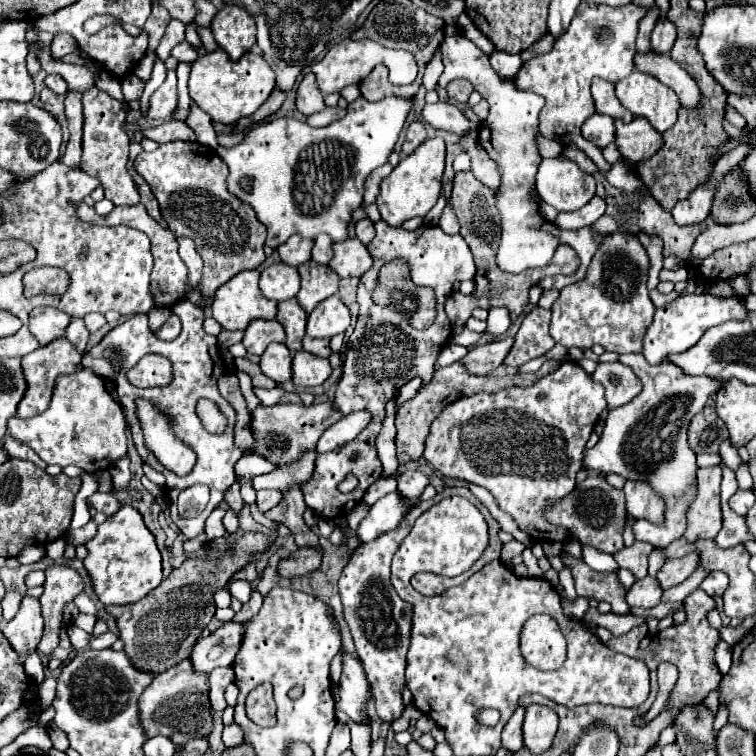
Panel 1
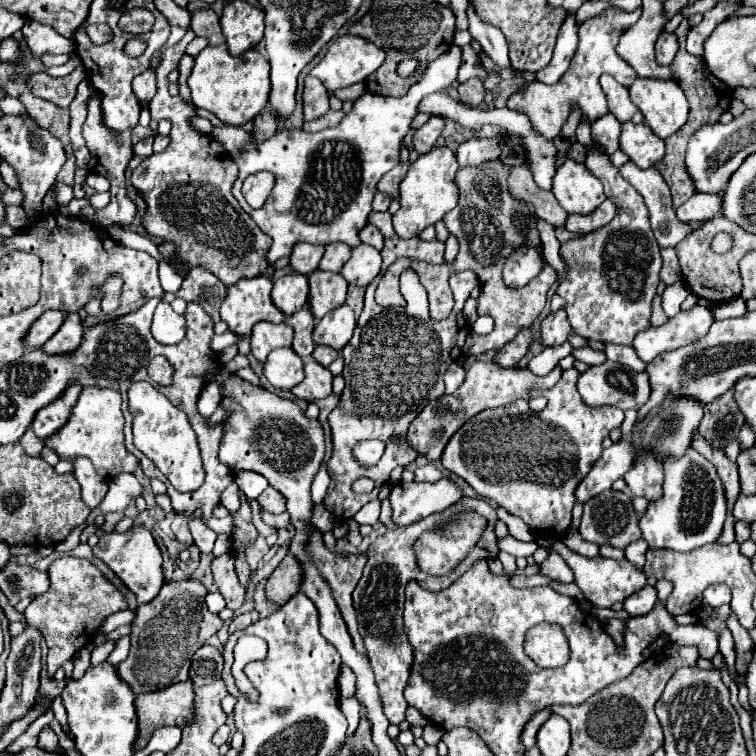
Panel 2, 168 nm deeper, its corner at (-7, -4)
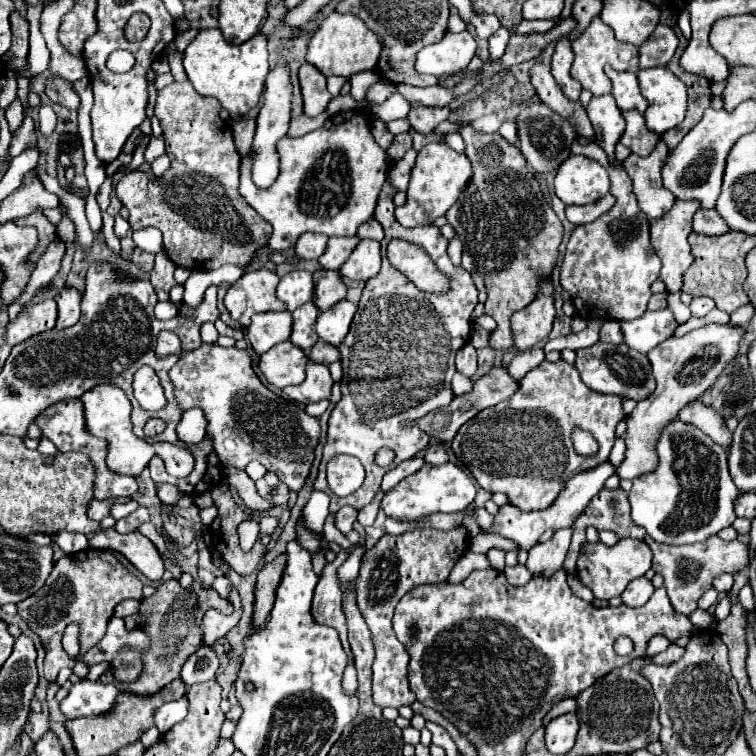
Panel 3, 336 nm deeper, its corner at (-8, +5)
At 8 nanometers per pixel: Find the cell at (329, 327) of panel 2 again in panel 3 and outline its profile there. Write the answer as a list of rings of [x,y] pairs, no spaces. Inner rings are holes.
[[[343,299],[337,305],[333,305],[329,311],[319,313],[319,319],[315,325],[319,339],[323,339],[329,345],[339,345],[349,333],[349,325],[355,311],[357,311],[357,305]]]

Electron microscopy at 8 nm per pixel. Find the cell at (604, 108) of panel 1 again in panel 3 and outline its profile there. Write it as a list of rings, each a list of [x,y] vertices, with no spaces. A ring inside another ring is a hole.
[[[611,65],[605,67],[607,77],[613,81],[613,97],[617,101],[617,107],[621,111],[637,110],[644,114],[648,107],[648,101],[639,91],[637,75],[631,71],[615,71]]]

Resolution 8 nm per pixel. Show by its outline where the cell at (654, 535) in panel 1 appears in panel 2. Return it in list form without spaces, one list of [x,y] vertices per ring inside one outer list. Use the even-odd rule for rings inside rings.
[[[688,448],[682,458],[666,460],[664,472],[664,496],[658,502],[650,502],[646,516],[640,518],[642,538],[650,548],[668,548],[676,552],[690,552],[714,542],[726,520],[726,498],[716,468],[694,448]]]

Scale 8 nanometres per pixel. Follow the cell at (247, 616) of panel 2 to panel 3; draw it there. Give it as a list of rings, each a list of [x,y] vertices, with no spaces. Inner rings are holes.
[[[209,609],[201,621],[201,633],[203,633],[203,643],[213,647],[213,643],[217,643],[219,639],[223,639],[227,635],[227,631],[231,627],[237,625],[237,621],[241,619],[241,611],[233,611],[231,615],[223,615],[215,609]]]

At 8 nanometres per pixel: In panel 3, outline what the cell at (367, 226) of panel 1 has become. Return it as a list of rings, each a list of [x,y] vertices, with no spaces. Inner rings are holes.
[[[371,217],[367,223],[363,223],[363,225],[359,227],[357,237],[359,237],[359,239],[375,239],[375,241],[381,241],[381,239],[383,239],[383,227],[379,225],[379,221],[375,221],[375,219]]]

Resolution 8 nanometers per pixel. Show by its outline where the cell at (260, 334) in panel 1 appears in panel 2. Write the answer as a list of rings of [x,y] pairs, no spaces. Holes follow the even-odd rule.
[[[258,322],[252,328],[252,354],[254,354],[254,358],[264,362],[272,350],[292,346],[292,336],[294,336],[292,328],[284,322],[280,322],[280,324]]]

